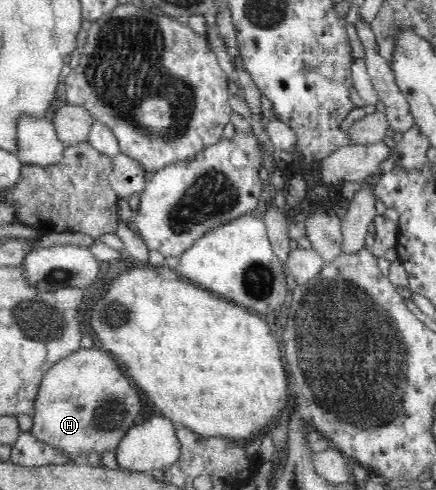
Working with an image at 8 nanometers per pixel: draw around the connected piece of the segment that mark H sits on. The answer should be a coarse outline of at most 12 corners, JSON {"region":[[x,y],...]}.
{"region":[[79,347],[35,399],[32,434],[111,451],[141,410],[118,357]]}

